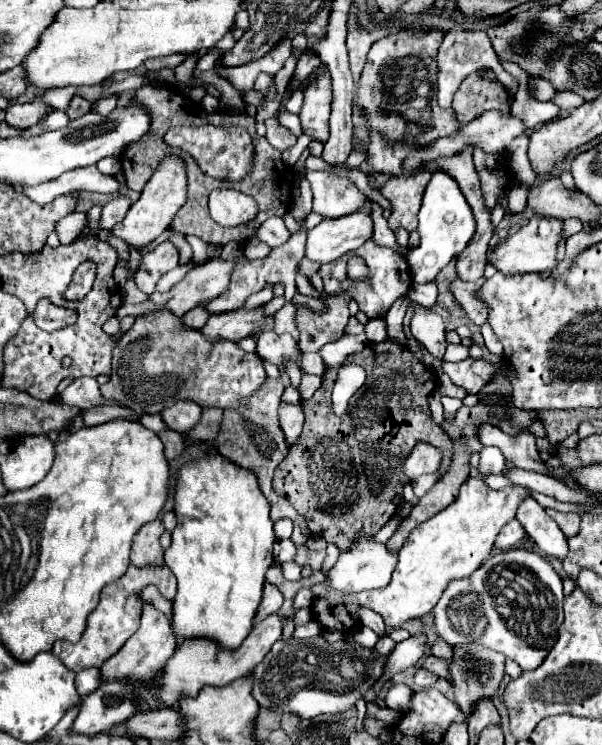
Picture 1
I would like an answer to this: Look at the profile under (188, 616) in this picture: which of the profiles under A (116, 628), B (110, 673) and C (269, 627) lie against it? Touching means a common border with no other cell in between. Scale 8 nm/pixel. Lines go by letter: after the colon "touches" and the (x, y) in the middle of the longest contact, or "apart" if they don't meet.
A: touches (175, 577)
B: touches (173, 630)
C: touches (217, 642)

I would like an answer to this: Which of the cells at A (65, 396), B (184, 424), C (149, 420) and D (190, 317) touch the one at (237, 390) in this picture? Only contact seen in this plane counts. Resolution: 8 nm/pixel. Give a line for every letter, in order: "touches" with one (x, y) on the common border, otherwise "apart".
A: touches (107, 399)
B: touches (179, 400)
C: touches (148, 413)
D: touches (188, 327)

